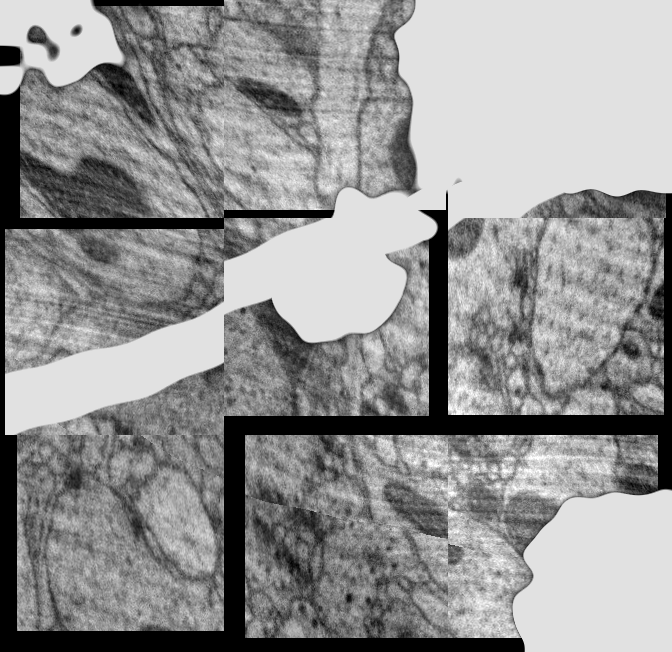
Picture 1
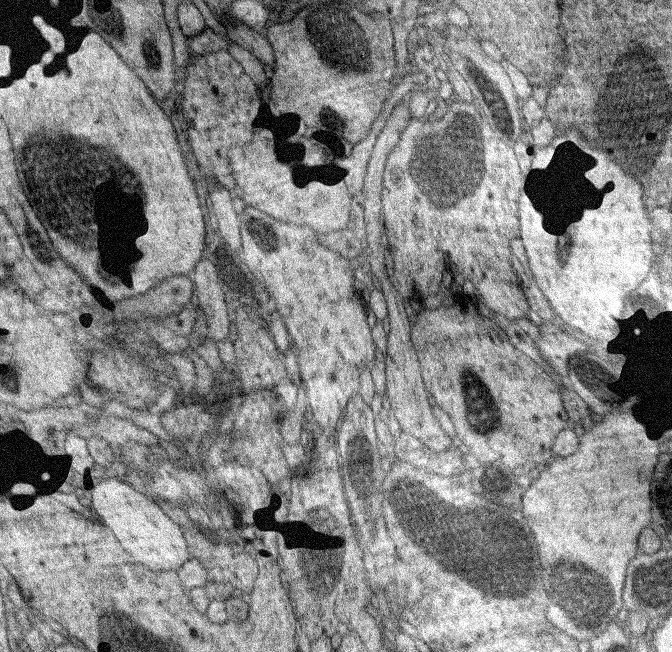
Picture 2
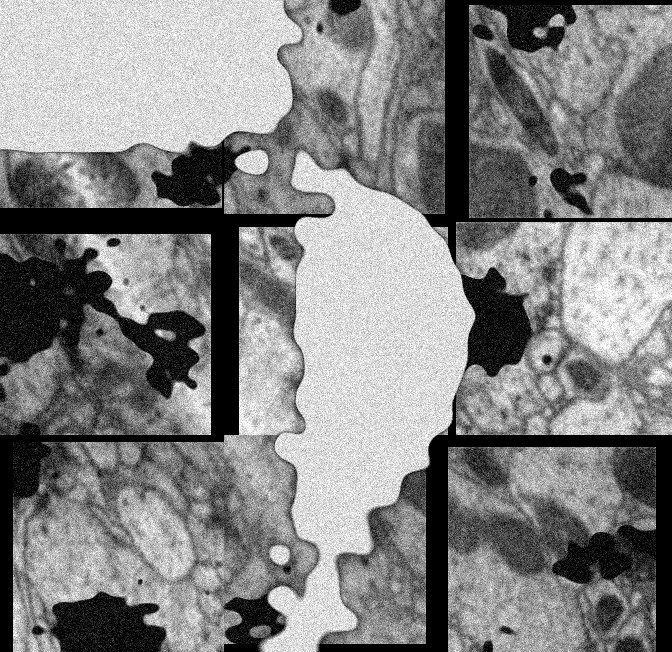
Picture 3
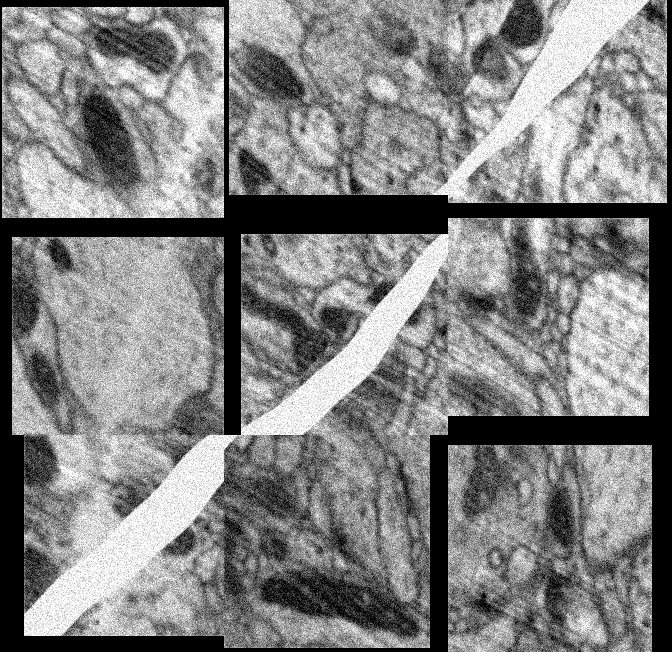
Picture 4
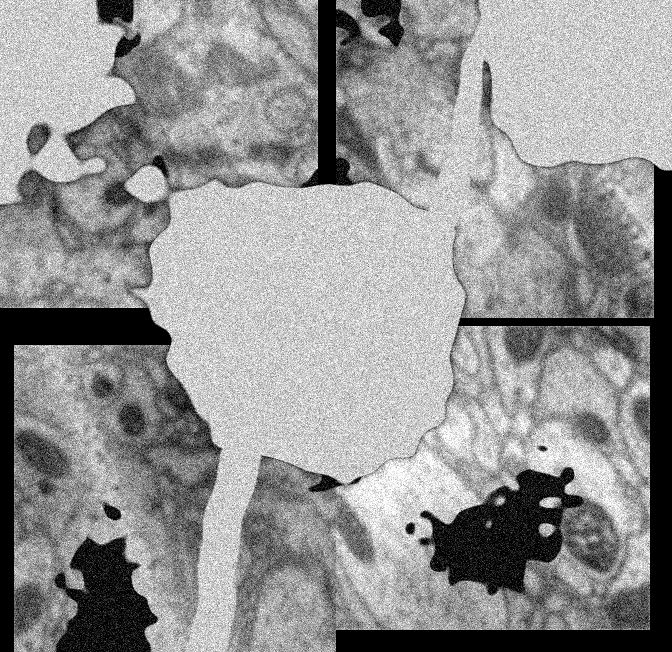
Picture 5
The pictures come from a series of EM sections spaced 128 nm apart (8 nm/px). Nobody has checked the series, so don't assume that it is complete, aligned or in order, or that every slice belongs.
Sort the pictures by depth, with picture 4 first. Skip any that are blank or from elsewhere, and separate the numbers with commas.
4, 5, 1, 3, 2

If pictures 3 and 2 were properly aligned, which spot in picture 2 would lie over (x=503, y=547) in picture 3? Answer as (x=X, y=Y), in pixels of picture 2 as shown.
(x=491, y=566)

